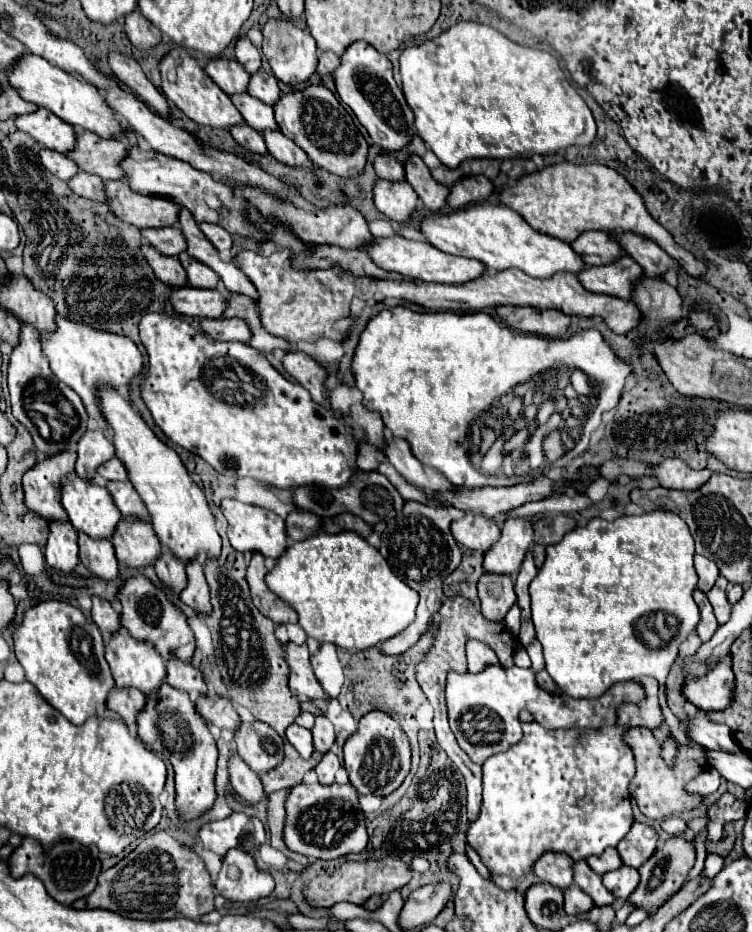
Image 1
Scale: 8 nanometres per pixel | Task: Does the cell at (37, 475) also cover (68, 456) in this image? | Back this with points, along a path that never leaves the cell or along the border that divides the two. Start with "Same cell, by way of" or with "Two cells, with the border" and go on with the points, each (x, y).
Same cell, by way of (42, 471)

